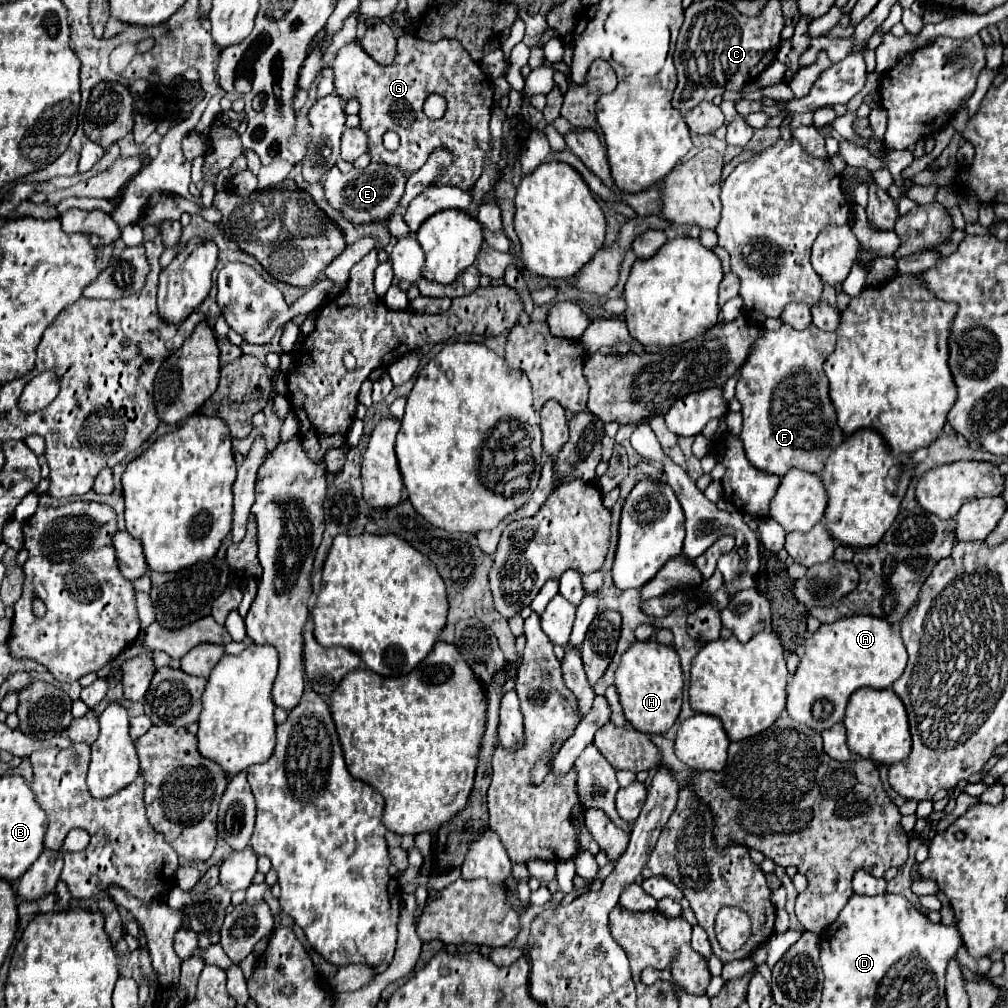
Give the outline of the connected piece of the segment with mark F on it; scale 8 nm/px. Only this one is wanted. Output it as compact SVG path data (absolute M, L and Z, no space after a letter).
M782 324L780 330L764 332L758 338L736 384L744 418L740 440L754 468L776 476L784 476L792 468L818 474L830 452L844 440L822 370L834 346L836 332L822 332L816 326L794 330Z

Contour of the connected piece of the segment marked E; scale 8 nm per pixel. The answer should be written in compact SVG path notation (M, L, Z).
M370 162L364 170L350 170L348 174L342 174L338 168L332 168L324 182L324 196L326 202L340 210L340 214L352 222L352 224L370 224L376 220L386 220L398 206L398 200L402 198L406 184L406 176L392 166Z

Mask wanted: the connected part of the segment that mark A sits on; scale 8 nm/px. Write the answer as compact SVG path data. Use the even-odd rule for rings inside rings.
M850 616L850 618L840 618L832 624L822 624L804 642L804 654L800 658L798 670L786 688L786 694L788 694L786 710L796 722L806 724L814 728L816 732L822 732L844 720L844 708L852 692L864 686L878 688L878 690L888 688L902 676L906 662L908 662L908 652L902 644L902 638L894 630L894 626L888 624L886 620L878 620L874 616Z

